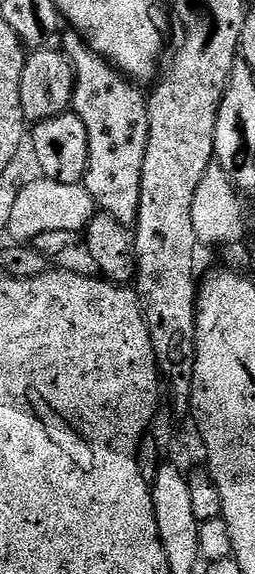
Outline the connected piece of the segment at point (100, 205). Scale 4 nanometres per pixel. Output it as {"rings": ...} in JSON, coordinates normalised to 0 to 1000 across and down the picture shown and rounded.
{"rings":[[[302,57],[271,59],[239,63],[235,82],[290,117],[286,199],[306,200],[314,211],[329,211],[329,225],[345,225],[353,296],[329,324],[353,334],[384,364],[396,364],[455,385],[471,385],[494,395],[522,397],[541,385],[565,267],[580,260],[580,239],[588,237],[580,172],[569,164],[553,166],[541,160],[553,157],[514,139],[498,138],[475,124],[435,117],[373,89],[357,89]]]}

